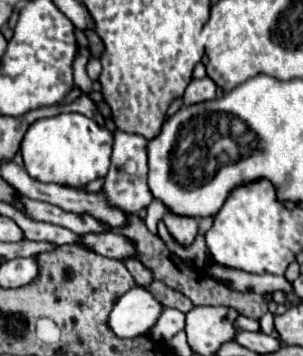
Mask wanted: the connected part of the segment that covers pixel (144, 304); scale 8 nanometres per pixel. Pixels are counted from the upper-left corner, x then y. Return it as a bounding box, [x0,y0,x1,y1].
[107,288,163,338]

